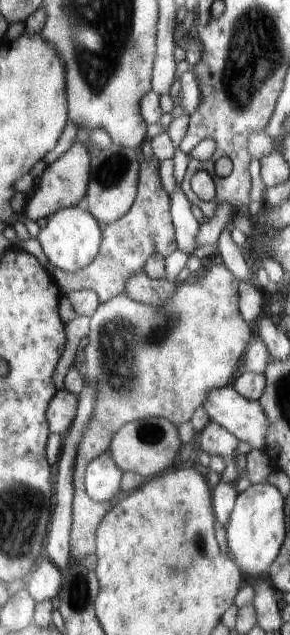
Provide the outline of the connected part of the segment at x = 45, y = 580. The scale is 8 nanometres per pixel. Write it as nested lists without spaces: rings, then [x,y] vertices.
[[[47,556],[27,582],[28,590],[40,604],[60,597],[65,578],[61,575],[58,565],[51,562]]]

